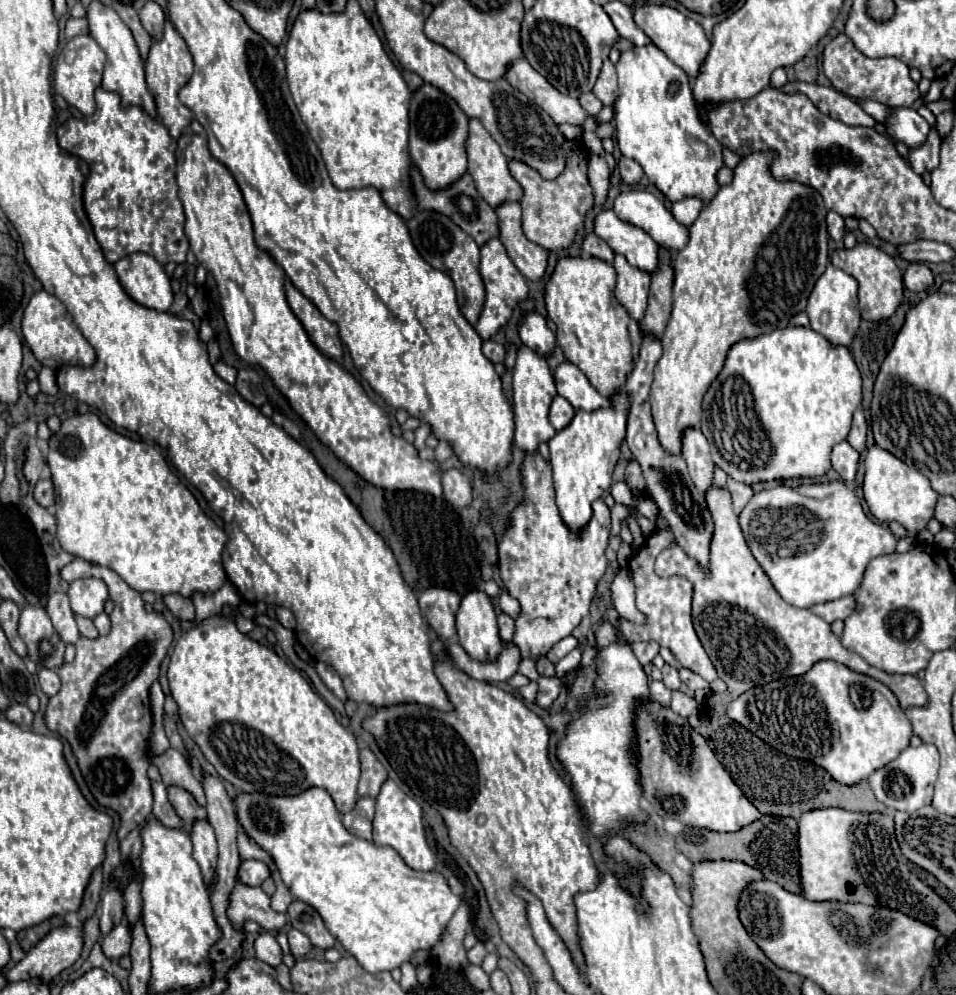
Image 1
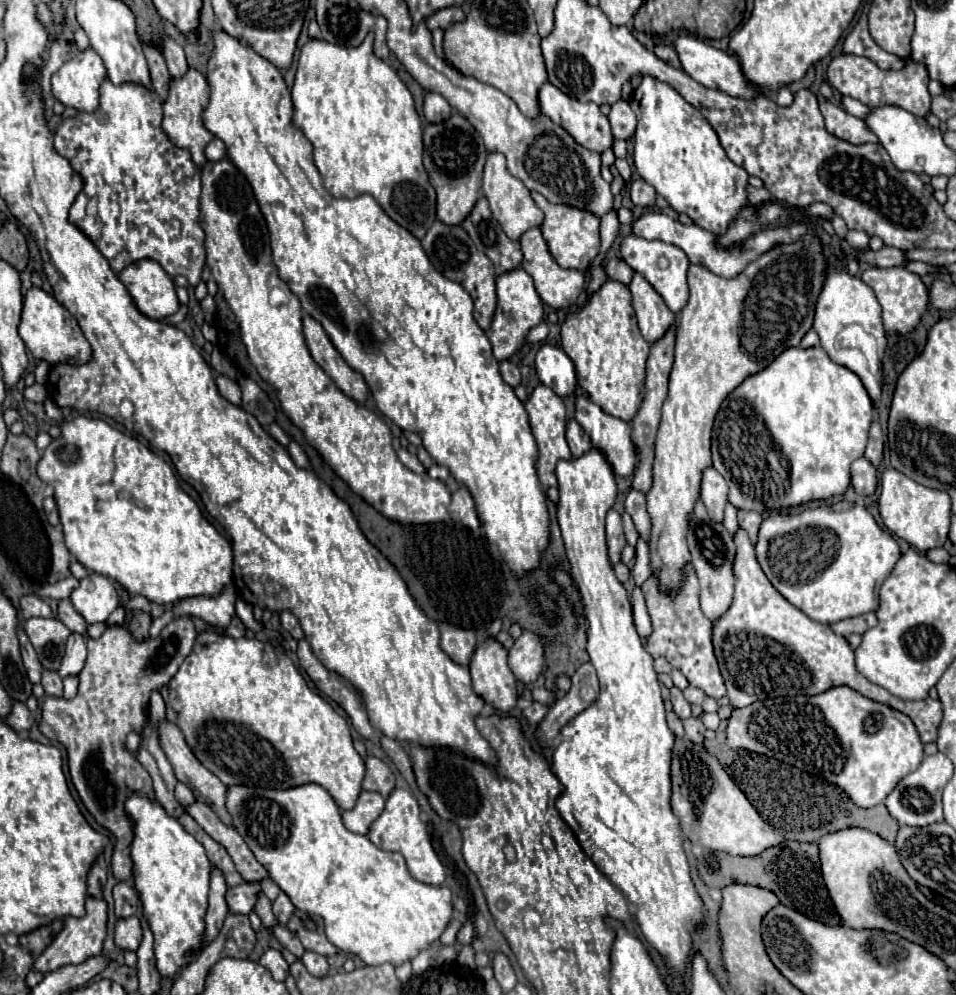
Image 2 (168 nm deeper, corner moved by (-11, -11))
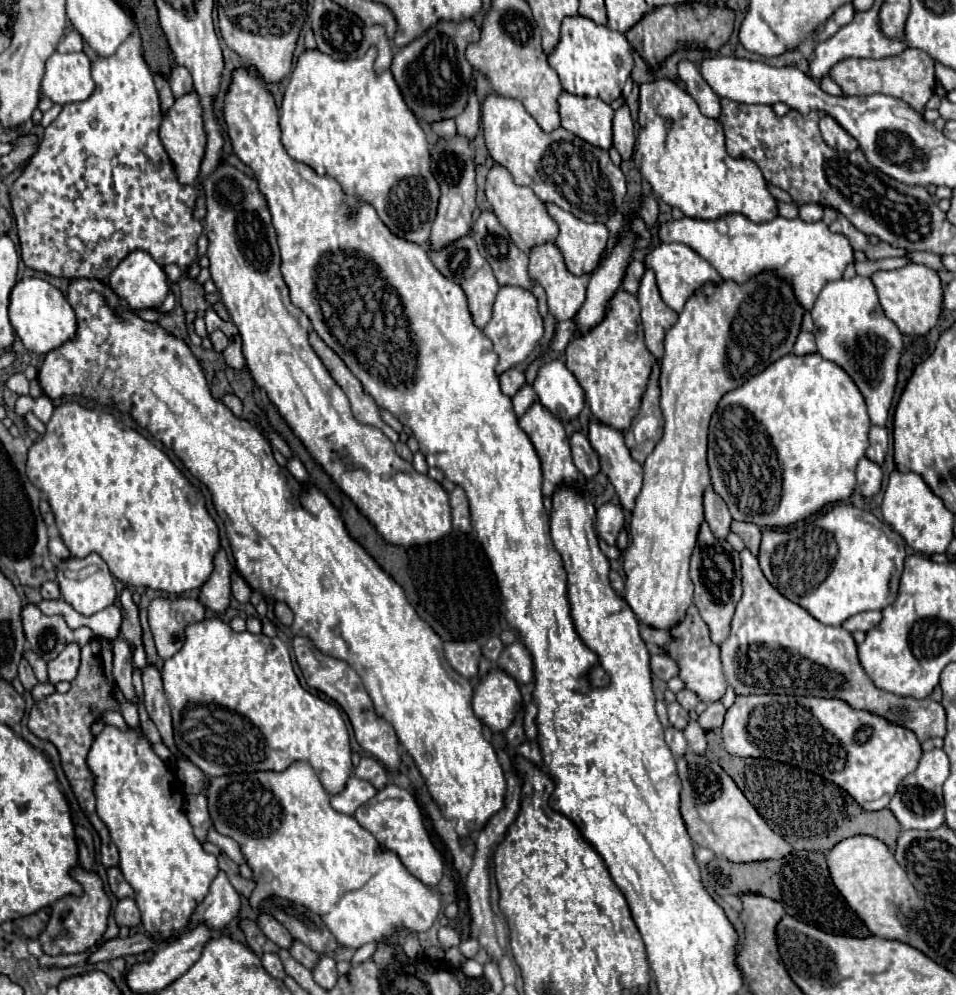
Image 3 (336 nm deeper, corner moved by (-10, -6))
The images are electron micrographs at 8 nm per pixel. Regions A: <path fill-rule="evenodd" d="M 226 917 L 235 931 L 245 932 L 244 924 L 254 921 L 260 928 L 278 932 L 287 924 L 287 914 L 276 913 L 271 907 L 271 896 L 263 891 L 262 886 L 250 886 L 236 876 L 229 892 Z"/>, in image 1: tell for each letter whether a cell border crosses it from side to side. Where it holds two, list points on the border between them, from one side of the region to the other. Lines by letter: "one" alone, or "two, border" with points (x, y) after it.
A: one

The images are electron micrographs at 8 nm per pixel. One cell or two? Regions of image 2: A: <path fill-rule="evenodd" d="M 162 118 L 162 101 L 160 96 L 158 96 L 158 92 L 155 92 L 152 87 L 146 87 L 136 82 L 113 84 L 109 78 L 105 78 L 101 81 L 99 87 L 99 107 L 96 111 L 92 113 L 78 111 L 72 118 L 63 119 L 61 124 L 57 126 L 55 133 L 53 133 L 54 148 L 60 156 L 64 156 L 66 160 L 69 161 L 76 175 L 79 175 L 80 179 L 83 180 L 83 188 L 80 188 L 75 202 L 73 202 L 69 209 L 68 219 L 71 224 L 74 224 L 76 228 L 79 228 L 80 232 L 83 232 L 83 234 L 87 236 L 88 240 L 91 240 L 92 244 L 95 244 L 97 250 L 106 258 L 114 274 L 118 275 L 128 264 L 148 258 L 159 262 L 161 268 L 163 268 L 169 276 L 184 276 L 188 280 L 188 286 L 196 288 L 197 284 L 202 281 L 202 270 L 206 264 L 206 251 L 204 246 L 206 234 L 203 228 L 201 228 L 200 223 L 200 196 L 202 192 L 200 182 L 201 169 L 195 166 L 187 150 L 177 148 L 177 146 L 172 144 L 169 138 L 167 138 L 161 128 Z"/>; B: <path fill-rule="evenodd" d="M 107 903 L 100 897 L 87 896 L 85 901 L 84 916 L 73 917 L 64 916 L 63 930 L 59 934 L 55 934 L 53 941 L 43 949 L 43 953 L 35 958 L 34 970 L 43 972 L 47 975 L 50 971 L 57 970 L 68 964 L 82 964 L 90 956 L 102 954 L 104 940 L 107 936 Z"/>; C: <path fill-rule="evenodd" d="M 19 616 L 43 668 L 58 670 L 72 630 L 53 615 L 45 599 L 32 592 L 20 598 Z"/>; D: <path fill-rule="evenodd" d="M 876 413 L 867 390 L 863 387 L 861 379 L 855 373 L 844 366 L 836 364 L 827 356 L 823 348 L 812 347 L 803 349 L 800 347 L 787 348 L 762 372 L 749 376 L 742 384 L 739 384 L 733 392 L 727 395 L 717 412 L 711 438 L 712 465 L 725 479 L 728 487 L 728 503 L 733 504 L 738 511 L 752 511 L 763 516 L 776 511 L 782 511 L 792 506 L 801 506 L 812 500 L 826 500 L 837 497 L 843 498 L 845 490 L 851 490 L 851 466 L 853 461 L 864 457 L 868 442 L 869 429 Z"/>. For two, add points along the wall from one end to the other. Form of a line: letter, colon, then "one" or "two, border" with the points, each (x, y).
A: one
B: one
C: two, border (55, 617), (34, 616), (23, 620)
D: one

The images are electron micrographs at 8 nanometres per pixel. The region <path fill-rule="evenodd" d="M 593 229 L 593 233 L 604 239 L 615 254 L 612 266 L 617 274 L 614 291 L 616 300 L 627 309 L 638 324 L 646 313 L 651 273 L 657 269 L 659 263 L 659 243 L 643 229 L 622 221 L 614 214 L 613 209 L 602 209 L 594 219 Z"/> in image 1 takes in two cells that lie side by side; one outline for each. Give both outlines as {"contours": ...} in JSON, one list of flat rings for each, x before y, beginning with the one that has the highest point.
{"contours":[[[602,209,594,219,593,233,604,239,614,254,623,255,630,265,653,273,659,263,659,243,647,233,622,221,613,209]],[[615,254,612,266,617,274,616,300,638,324,646,313,651,274,630,265,626,257,620,254]]]}

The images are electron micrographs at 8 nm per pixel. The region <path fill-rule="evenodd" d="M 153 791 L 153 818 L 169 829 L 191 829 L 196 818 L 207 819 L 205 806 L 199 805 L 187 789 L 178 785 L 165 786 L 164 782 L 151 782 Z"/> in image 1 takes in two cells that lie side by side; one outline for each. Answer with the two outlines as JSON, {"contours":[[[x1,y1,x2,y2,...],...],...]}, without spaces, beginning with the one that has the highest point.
{"contours":[[[151,782,151,788,153,791,152,817,169,829,185,830,184,820,176,813,170,800,168,800,167,786,164,782]],[[178,785,167,786,168,800,176,810,176,813,184,820,184,828,186,831,191,829,192,822,196,818,207,819,205,806,199,805,196,798,187,789]]]}

